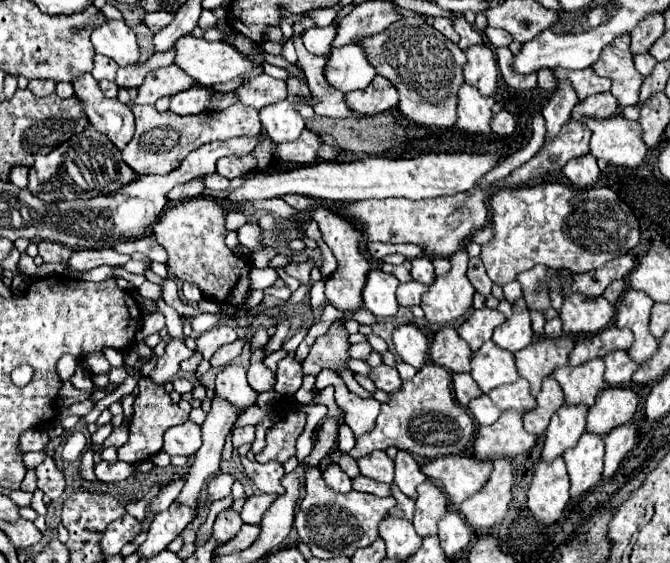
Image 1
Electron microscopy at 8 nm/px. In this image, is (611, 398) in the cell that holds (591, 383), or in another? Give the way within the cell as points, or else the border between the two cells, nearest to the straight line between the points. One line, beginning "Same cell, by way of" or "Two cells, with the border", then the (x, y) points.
Two cells, with the border (588, 408), (594, 407), (595, 402), (598, 401), (599, 394), (601, 394), (603, 390), (606, 390), (607, 386)

